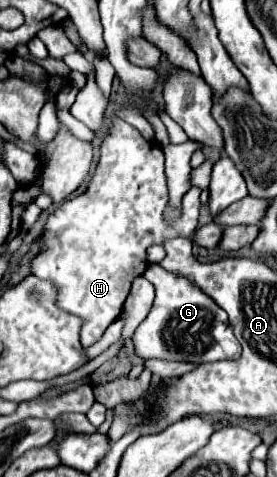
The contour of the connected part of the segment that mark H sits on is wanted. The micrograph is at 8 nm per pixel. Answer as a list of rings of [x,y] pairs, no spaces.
[[[116,119],[106,139],[100,145],[100,163],[96,165],[96,173],[92,175],[86,193],[70,201],[64,201],[54,213],[50,213],[50,219],[42,231],[42,253],[36,259],[32,259],[32,273],[40,279],[54,283],[58,291],[56,307],[64,309],[66,313],[78,315],[84,321],[80,331],[82,347],[94,345],[102,337],[106,327],[120,317],[132,281],[138,275],[142,275],[148,267],[146,249],[150,245],[162,243],[168,237],[176,235],[190,237],[194,233],[200,209],[200,189],[192,187],[184,195],[182,215],[172,227],[166,225],[162,217],[166,205],[168,205],[168,185],[166,185],[162,149],[156,143],[142,139],[138,129],[132,127],[130,123]]]

